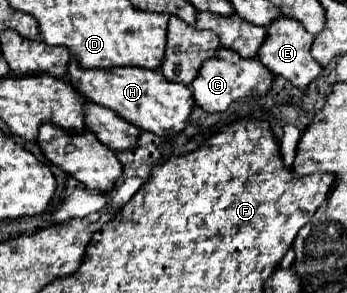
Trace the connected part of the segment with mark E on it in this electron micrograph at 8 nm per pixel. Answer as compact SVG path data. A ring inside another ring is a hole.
M279 16L277 20L273 20L273 24L267 26L267 42L261 46L261 50L257 52L257 58L273 72L273 74L281 74L283 78L287 78L289 82L293 82L293 86L305 90L307 84L311 80L315 80L317 76L323 74L323 68L317 64L317 60L309 54L309 46L313 44L313 36L301 26L301 22L287 18L287 16Z

